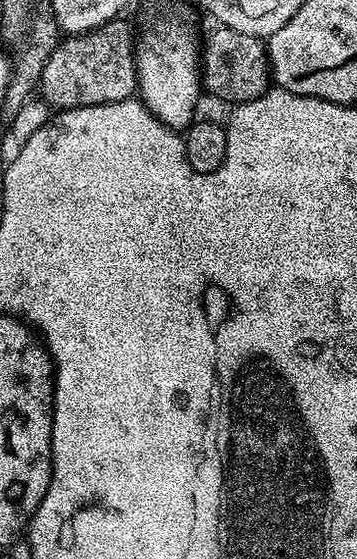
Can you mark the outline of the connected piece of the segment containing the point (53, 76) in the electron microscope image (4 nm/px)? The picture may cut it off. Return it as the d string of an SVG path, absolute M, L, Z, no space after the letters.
M118 17L95 31L64 38L53 49L39 78L38 94L52 109L109 105L132 98L137 91L135 77L136 44L131 44L131 27Z

